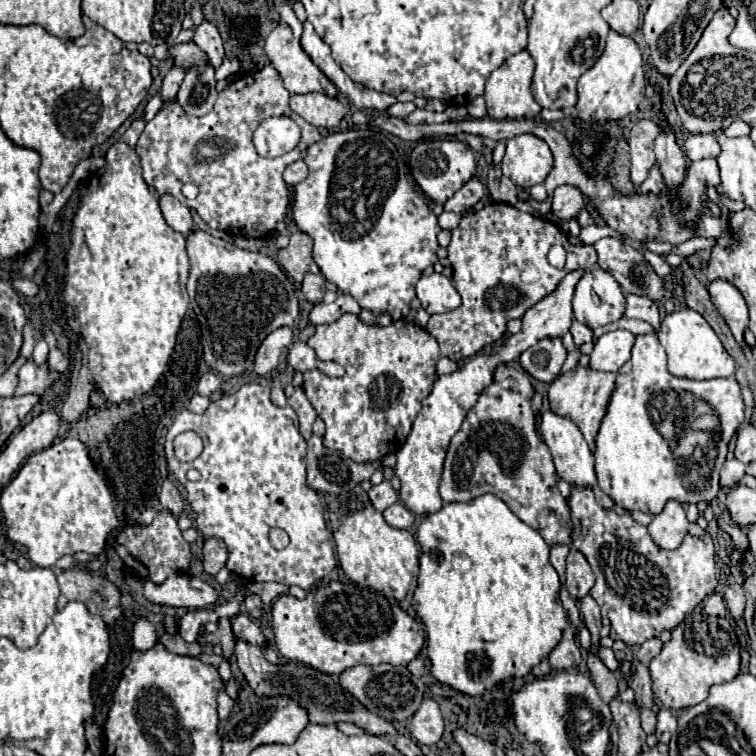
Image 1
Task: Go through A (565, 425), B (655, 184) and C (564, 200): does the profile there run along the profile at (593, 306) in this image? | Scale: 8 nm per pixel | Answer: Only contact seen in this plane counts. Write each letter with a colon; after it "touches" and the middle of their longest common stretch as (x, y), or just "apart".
A: apart
B: apart
C: apart

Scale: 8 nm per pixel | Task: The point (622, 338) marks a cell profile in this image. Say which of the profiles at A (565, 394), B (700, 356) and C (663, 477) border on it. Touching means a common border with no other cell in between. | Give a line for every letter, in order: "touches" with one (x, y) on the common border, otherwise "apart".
A: touches (601, 370)
B: apart
C: touches (630, 354)

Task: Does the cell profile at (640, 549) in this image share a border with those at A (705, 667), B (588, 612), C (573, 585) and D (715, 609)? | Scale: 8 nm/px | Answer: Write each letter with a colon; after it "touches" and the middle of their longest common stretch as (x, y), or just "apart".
A: touches (683, 619)
B: touches (597, 603)
C: touches (587, 563)
D: touches (706, 597)

